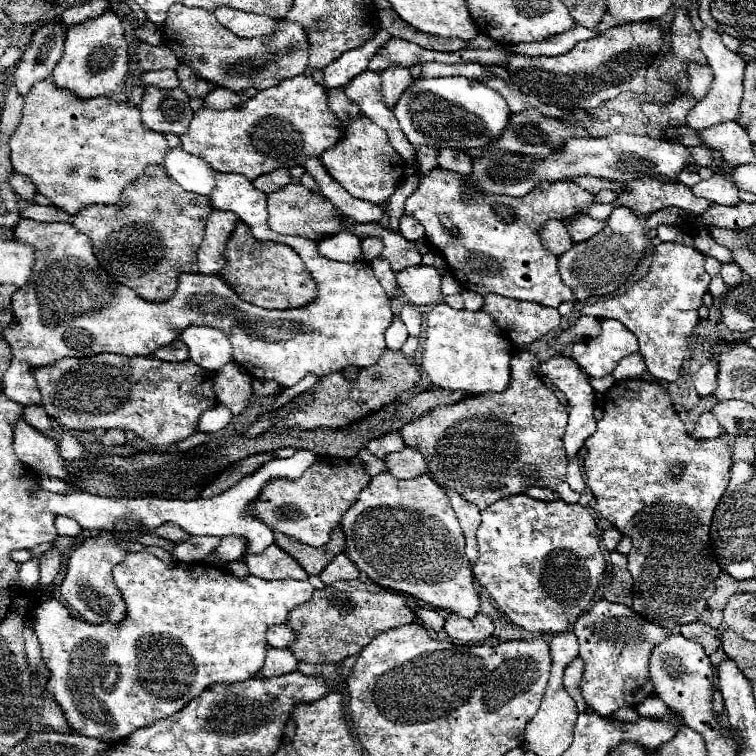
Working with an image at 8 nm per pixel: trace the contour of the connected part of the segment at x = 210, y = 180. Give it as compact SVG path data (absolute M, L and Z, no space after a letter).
M169 149L163 167L167 173L185 189L199 195L211 195L215 187L215 169L207 165L201 157L185 153L179 149Z

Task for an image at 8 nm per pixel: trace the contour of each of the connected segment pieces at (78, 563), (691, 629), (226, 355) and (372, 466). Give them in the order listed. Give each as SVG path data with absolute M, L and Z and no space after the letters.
M99 533L97 537L89 537L75 551L69 553L67 575L61 583L61 595L69 607L73 607L87 623L121 623L125 619L125 599L113 581L113 567L125 557L127 549L111 541L111 533Z
M701 621L689 623L689 625L681 625L679 633L685 639L701 643L707 655L713 655L721 647L721 639L717 637L717 631L713 627L709 627L709 625L705 625L705 623L701 623Z
M189 325L179 339L189 345L191 359L205 371L219 371L225 363L233 361L229 339L219 329Z
M361 449L361 451L359 451L359 455L357 455L357 459L361 459L361 461L363 461L363 469L365 469L365 473L367 473L367 475L371 473L371 477L387 469L387 467L385 467L385 463L383 463L381 459L377 459L369 449Z

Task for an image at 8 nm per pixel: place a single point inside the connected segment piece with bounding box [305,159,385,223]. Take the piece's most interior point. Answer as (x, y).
(360, 211)

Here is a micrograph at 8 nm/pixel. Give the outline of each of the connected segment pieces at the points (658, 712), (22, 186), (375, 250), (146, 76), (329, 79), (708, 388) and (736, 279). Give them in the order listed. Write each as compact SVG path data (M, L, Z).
M649 697L645 699L641 705L637 705L637 713L641 717L647 717L647 719L661 719L661 721L667 721L669 711L665 707L665 703L659 699L659 697Z
M13 173L11 177L9 177L9 185L15 189L15 193L21 197L21 199L25 199L25 201L29 201L29 199L33 199L33 195L35 195L35 185L29 181L29 177L25 177L25 175L19 175L19 173Z
M371 237L362 240L361 247L363 249L363 259L366 259L366 261L371 261L381 255L383 243L380 238Z
M175 69L163 71L147 71L141 75L141 87L157 87L157 89L175 89L179 87Z
M369 41L363 47L357 47L355 51L343 53L337 61L333 61L327 69L323 69L325 87L345 85L345 81L351 81L353 77L363 73L373 57L375 57L375 51L369 49Z
M715 359L705 361L705 365L697 371L693 385L701 397L711 395L717 389L717 361Z
M727 263L727 265L721 267L721 279L723 279L729 287L737 287L737 285L745 283L745 275L743 275L741 267L735 265L735 263Z

